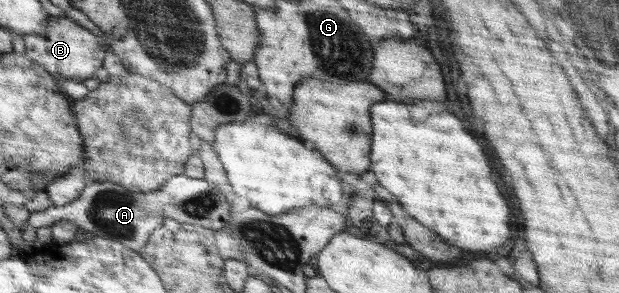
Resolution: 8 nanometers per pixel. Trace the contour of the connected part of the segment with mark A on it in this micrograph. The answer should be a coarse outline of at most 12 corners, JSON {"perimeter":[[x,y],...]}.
{"perimeter":[[184,173],[150,192],[92,182],[21,230],[67,220],[139,253],[165,217],[219,230],[232,203]]}

